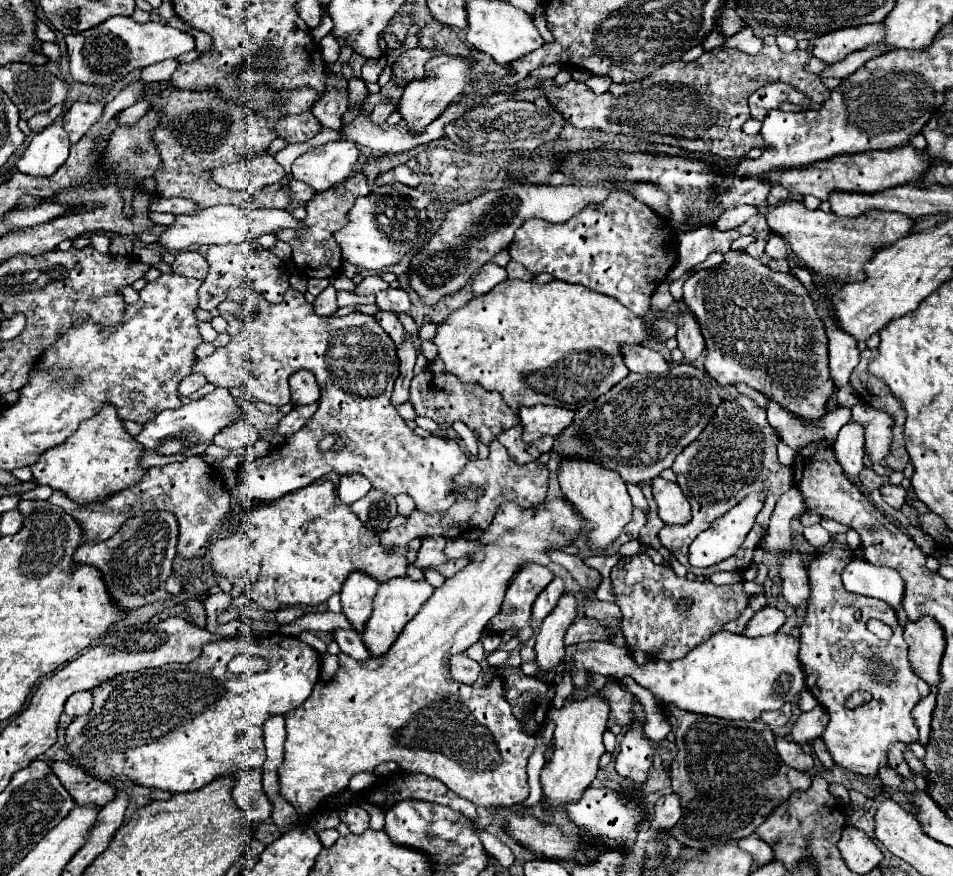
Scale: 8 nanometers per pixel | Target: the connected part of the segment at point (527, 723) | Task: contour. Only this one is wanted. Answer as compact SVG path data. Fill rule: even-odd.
M493 668L483 672L485 684L493 678L501 678L505 700L511 704L515 718L521 720L523 732L535 736L547 718L547 710L551 708L555 696L555 686L525 676L519 668Z

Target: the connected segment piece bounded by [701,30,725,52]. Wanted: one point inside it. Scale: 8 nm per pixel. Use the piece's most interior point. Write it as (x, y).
(714, 39)

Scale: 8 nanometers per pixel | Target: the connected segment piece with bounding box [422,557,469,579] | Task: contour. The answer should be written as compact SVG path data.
M461 557L457 560L451 561L441 564L439 566L431 566L422 568L423 572L427 570L436 570L440 574L442 574L446 579L454 576L461 568L464 568L469 563L469 559L466 557Z

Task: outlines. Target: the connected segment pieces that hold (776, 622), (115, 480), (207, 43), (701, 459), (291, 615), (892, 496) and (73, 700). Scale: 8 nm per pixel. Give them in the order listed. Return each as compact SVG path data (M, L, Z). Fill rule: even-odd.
M765 606L763 610L759 610L747 624L745 628L745 636L763 636L763 634L775 634L783 624L785 624L785 614L779 608L771 608Z
M105 406L97 416L93 416L93 420L81 422L79 430L61 444L61 448L51 448L41 454L41 460L31 466L31 472L37 484L47 484L77 504L95 504L145 478L147 470L141 468L139 462L143 454L145 448L127 434L115 406Z
M187 26L185 28L185 32L189 32L189 34L193 34L195 36L195 50L199 52L199 54L205 54L205 52L209 52L211 50L211 44L213 44L213 40L211 40L211 36L209 34L205 34L205 32L199 32L199 30L195 30L195 28L191 28L191 26Z
M737 396L737 398L727 398L721 402L709 424L703 428L701 436L689 444L689 448L683 448L677 460L673 462L673 472L677 476L677 484L683 490L683 494L691 502L693 518L687 526L663 526L659 530L659 540L661 544L693 574L697 576L711 576L713 572L735 572L735 570L745 570L751 566L753 560L753 550L757 548L759 540L767 532L767 522L769 516L775 508L775 502L783 492L787 492L793 486L793 472L789 466L783 466L777 460L777 442L779 436L767 422L767 412L751 398L747 396ZM753 490L769 490L769 502L765 502L763 510L757 514L753 530L747 534L745 542L737 550L737 554L725 558L723 562L709 566L709 568L693 568L687 560L689 546L691 542L707 530L715 518L723 516L727 510L731 510L735 504L739 504L741 498L751 494Z
M288 608L279 610L276 613L276 620L280 625L290 624L304 615L304 612L298 608Z
M887 482L887 484L883 484L883 486L879 488L879 492L881 492L883 500L885 500L889 506L901 510L901 506L903 506L903 502L905 502L905 496L907 496L907 492L905 492L903 486L893 486L893 484Z
M91 692L71 694L65 702L65 714L69 714L69 716L81 716L81 714L89 712L89 708L91 708Z

